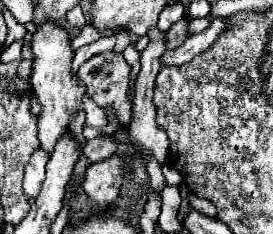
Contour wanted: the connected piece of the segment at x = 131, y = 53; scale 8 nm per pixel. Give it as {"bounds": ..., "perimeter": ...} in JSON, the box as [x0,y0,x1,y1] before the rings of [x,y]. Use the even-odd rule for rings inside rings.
{"bounds":[123,44,140,103],"perimeter":[[[130,44],[124,51],[123,57],[126,62],[131,66],[131,80],[129,87],[129,98],[131,98],[131,103],[133,102],[134,96],[134,85],[135,76],[139,73],[140,66],[140,53],[137,51],[135,45]]]}

